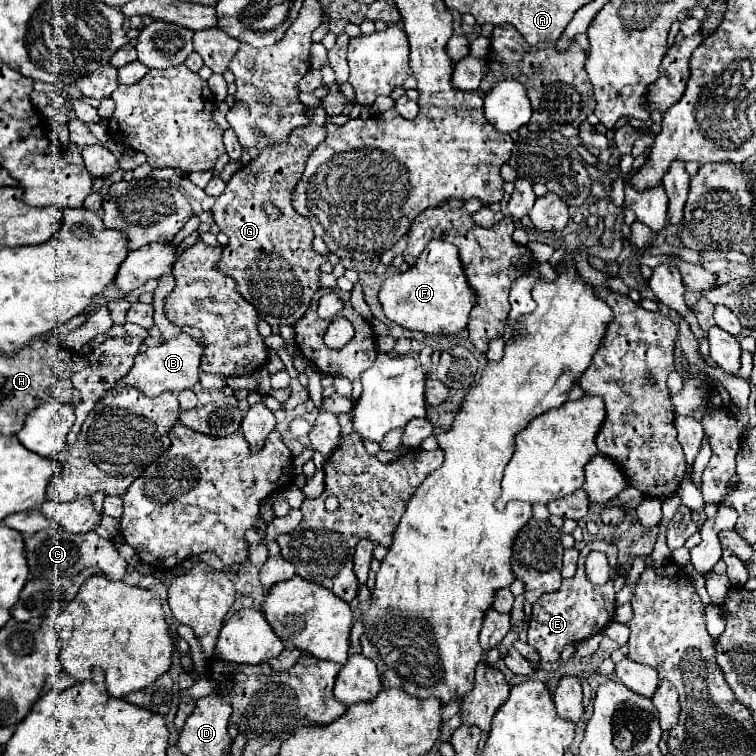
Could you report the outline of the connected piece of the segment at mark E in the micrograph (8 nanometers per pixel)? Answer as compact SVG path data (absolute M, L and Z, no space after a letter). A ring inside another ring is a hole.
M591 541L587 543L581 553L579 553L577 573L571 579L563 579L561 589L553 593L543 593L541 599L533 605L533 615L529 621L529 635L527 635L527 645L533 647L541 661L557 661L559 653L563 651L565 645L577 645L579 641L601 633L613 619L613 607L615 607L615 589L613 589L613 579L609 579L605 585L594 586L585 574L585 557L591 551L603 551L609 559L609 565L617 565L617 545L607 543L607 541Z

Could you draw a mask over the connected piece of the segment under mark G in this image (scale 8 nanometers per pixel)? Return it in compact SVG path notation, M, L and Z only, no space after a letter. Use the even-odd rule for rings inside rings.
M309 123L305 129L295 129L289 141L269 145L257 159L239 169L213 205L213 219L219 231L229 237L219 267L237 281L237 291L271 327L295 325L295 321L303 317L319 283L319 265L327 261L325 255L313 251L313 229L309 221L291 205L291 193L303 175L305 161L323 139L325 127ZM265 201L281 209L279 221L269 221L263 213L261 205Z

